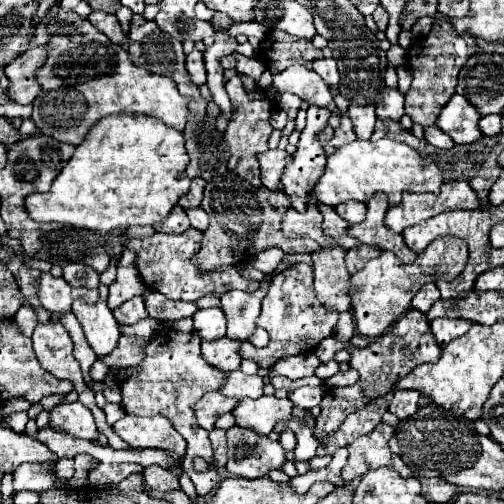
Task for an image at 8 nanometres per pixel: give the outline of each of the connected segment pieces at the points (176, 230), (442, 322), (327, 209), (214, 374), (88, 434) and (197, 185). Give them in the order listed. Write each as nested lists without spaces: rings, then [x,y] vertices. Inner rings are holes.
[[[174,206],[174,208],[172,208],[172,212],[170,212],[170,216],[168,216],[168,218],[164,220],[164,222],[156,224],[154,228],[156,228],[156,232],[168,232],[168,234],[180,234],[180,232],[188,230],[188,228],[190,228],[190,224],[188,224],[186,212],[184,212],[184,210],[180,208],[180,206]]]
[[[436,318],[430,322],[432,326],[432,334],[438,342],[438,346],[446,346],[448,342],[452,342],[454,338],[462,336],[468,332],[468,328],[472,326],[470,320],[452,320],[452,318]]]
[[[318,204],[318,210],[322,212],[322,216],[324,216],[324,234],[326,236],[332,236],[334,240],[338,240],[340,244],[344,242],[344,232],[346,232],[346,228],[350,226],[346,220],[342,220],[340,216],[338,216],[334,207]]]
[[[168,328],[168,330],[152,336],[152,342],[138,338],[138,336],[134,336],[134,338],[138,340],[140,348],[144,350],[144,360],[138,364],[140,372],[136,376],[130,376],[120,382],[122,406],[124,406],[126,414],[134,414],[134,416],[162,414],[176,426],[176,430],[188,442],[188,450],[186,450],[182,466],[184,466],[186,474],[190,476],[190,480],[194,482],[198,496],[204,496],[220,484],[220,476],[212,466],[212,446],[208,440],[208,432],[202,430],[194,420],[194,404],[202,398],[202,394],[206,394],[210,390],[218,390],[224,384],[224,374],[220,374],[220,370],[216,370],[204,362],[202,354],[200,354],[200,336],[194,332],[186,334],[186,332]],[[196,456],[202,456],[210,462],[208,472],[194,470],[192,460]]]
[[[82,402],[54,406],[50,412],[50,424],[52,424],[52,428],[68,432],[74,438],[84,438],[84,440],[98,438],[98,428],[94,424],[94,416]]]
[[[194,178],[192,184],[190,184],[190,190],[178,200],[178,204],[180,204],[182,208],[196,208],[196,206],[200,206],[204,186],[206,186],[206,182],[204,182],[202,178]]]

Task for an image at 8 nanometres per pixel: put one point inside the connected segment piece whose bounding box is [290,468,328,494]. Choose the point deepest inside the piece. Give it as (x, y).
(300, 484)

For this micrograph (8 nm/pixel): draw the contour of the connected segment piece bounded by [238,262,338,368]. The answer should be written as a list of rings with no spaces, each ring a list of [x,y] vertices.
[[[306,262],[274,274],[268,292],[262,298],[262,312],[258,318],[258,326],[270,334],[270,344],[266,348],[254,348],[250,342],[242,342],[238,348],[242,358],[254,360],[260,368],[272,368],[280,358],[312,352],[324,338],[332,336],[338,322],[338,312],[330,312],[316,302],[312,280],[312,266]]]

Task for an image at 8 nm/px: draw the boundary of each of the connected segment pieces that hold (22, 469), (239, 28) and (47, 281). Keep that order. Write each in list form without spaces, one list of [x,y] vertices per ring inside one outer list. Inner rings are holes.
[[[24,464],[14,470],[14,490],[42,492],[54,486],[54,466]]]
[[[242,22],[236,23],[227,30],[230,37],[236,38],[238,35],[245,35],[247,37],[253,36],[263,40],[268,32],[268,29],[257,22]]]
[[[44,272],[40,276],[40,284],[38,284],[38,298],[40,298],[40,304],[50,314],[64,314],[64,312],[70,312],[70,304],[76,298],[96,302],[98,290],[72,288],[64,282],[64,278],[54,278],[50,272]]]

